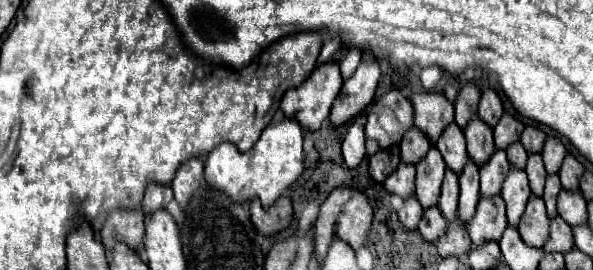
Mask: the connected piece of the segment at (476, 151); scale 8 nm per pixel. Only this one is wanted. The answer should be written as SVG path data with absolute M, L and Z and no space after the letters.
M478 116L470 120L470 124L464 130L466 136L466 148L468 148L468 158L474 160L478 166L482 166L490 156L494 154L494 138L492 138L492 128L488 124L482 124Z

